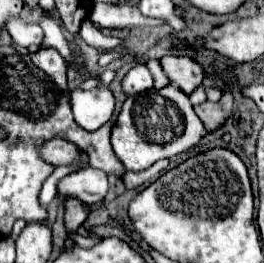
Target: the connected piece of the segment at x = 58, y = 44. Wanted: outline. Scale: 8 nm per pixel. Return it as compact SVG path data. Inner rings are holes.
M46 17L46 19L40 23L40 27L44 29L44 43L42 43L42 47L54 47L54 49L60 51L60 55L62 55L66 61L70 61L72 53L70 53L70 47L68 47L68 43L66 43L64 35L62 35L60 25L54 23L50 17Z

